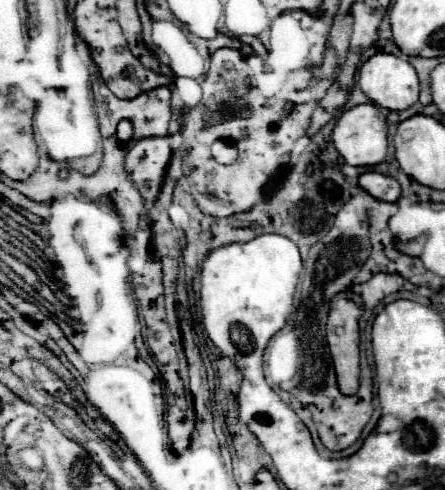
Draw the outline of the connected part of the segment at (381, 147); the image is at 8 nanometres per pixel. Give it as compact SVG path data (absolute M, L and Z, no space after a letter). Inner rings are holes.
M359 104L341 114L337 120L333 134L333 146L345 158L349 166L375 166L387 156L387 124L385 116L379 112L375 104Z

